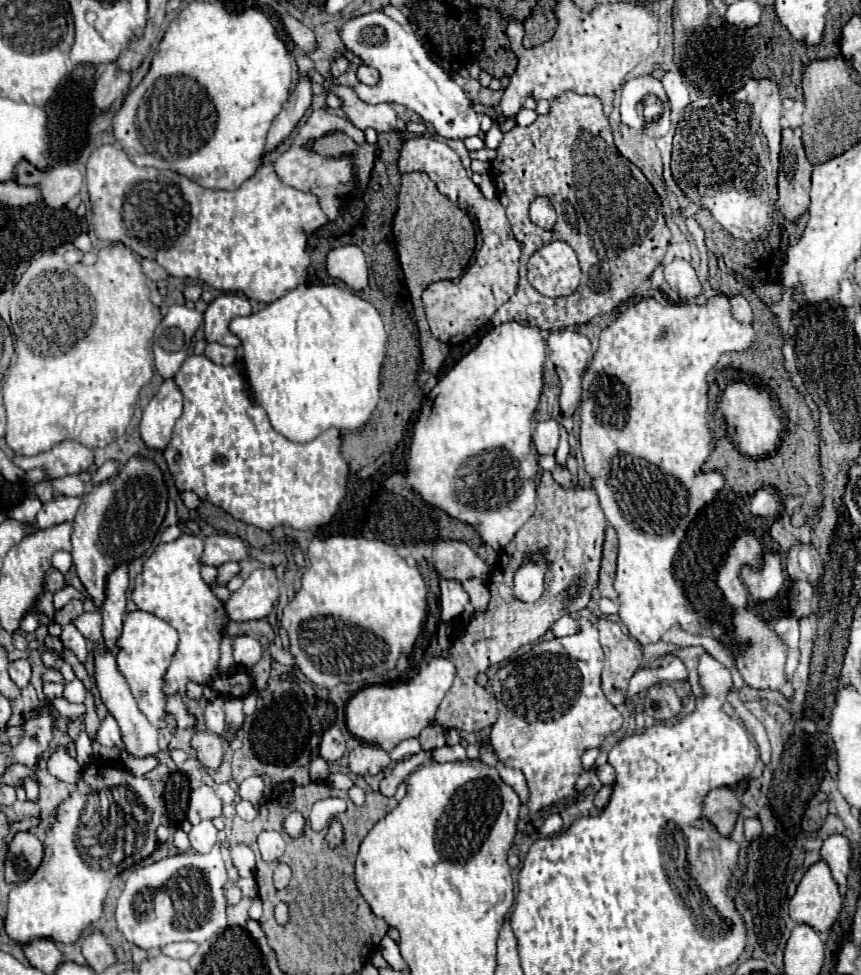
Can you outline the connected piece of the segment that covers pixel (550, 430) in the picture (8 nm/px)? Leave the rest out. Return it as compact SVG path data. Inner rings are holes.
M554 419L538 423L532 439L540 455L554 455L558 449L558 441L560 441L560 423Z

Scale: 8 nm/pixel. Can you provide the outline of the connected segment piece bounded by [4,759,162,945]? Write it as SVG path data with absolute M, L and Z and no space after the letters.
M98 759L86 765L82 769L82 779L76 785L76 793L72 793L70 799L58 807L56 823L48 829L46 859L42 859L42 865L28 881L10 891L8 915L4 919L8 937L20 945L28 945L36 939L52 939L60 943L78 941L80 935L100 919L102 903L112 879L138 861L146 859L158 847L156 827L160 823L162 803L154 795L150 779L134 777L124 767Z

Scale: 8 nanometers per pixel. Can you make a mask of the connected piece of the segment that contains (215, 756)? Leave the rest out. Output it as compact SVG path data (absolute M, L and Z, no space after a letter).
M194 731L190 747L196 751L196 757L204 769L216 771L224 761L224 751L230 741L224 735L214 735L206 731Z

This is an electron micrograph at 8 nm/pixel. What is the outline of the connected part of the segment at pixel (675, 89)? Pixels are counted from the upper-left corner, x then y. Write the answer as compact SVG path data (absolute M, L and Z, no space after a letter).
M666 71L664 77L662 77L662 85L664 85L666 93L668 93L672 111L680 111L680 109L684 109L684 107L690 105L688 87L686 87L686 83L684 83L684 79L680 75L674 75L674 73Z

